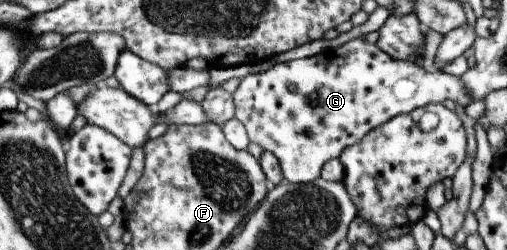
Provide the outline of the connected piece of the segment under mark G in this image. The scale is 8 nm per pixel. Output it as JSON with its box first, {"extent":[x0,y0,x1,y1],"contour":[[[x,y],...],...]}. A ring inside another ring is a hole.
{"extent":[233,38,473,184],"contour":[[[363,38],[350,40],[341,47],[327,48],[311,57],[280,62],[263,73],[249,74],[239,83],[233,99],[234,118],[243,123],[250,141],[277,157],[284,179],[292,184],[315,181],[325,163],[338,158],[345,147],[359,143],[369,131],[399,114],[447,99],[464,108],[473,101],[461,77],[441,70],[430,73],[415,63],[393,59],[376,43],[371,44]]]}

